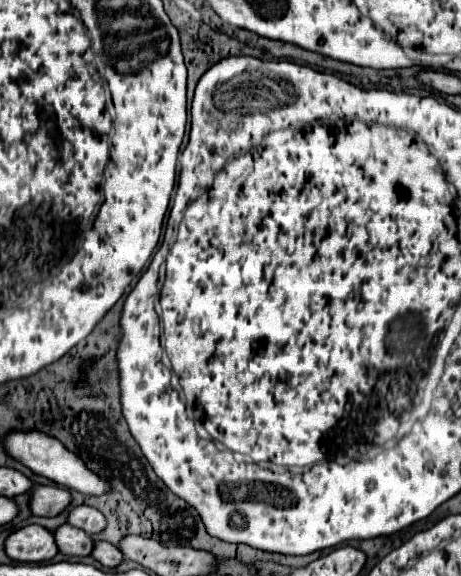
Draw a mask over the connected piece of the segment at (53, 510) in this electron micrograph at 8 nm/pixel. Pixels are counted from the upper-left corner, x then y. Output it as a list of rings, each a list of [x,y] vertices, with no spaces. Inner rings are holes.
[[[35,486],[31,494],[31,510],[35,516],[59,516],[73,502],[71,492],[59,486]]]

